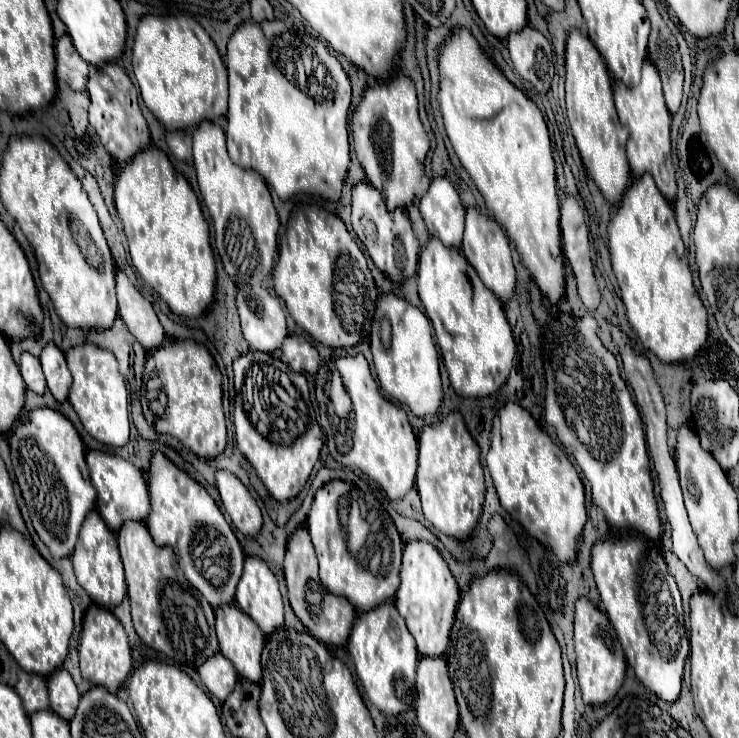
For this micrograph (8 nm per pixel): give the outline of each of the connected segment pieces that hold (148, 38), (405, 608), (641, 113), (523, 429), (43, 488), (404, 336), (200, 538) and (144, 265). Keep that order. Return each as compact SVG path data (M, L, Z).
M149 14L141 18L133 44L133 72L145 106L167 130L195 128L203 120L217 120L227 114L227 68L209 34L189 15Z
M413 540L403 548L401 586L395 594L395 606L405 618L405 624L415 638L421 656L443 656L449 644L449 632L455 620L455 608L459 602L459 588L451 576L445 560L429 542Z
M643 62L639 86L625 88L623 84L615 84L615 108L621 124L629 130L627 158L633 174L641 176L645 172L651 172L659 192L669 202L673 202L677 196L677 184L675 184L675 168L671 162L671 138L669 138L671 114L665 106L659 72L655 72L655 66L651 62Z
M505 404L495 420L487 466L495 482L501 506L515 518L525 532L553 550L559 562L575 562L577 546L585 526L585 488L575 466L519 404Z
M39 408L31 410L29 418L15 428L9 444L15 478L37 536L45 542L53 558L71 556L79 528L97 500L85 464L85 446L77 430L63 414L51 408Z
M387 294L379 298L379 314L391 322L391 346L383 348L381 338L371 338L371 352L373 352L373 366L377 372L379 388L395 398L397 402L405 404L415 416L435 416L443 392L441 392L441 376L439 376L439 354L433 342L433 328L427 322L425 314L411 306L405 298Z
M155 452L151 460L147 482L151 514L145 524L153 536L153 542L175 550L185 578L207 598L207 602L211 602L211 606L231 604L235 600L235 588L243 570L243 550L233 532L227 530L227 520L215 500L201 484L171 464L161 452Z
M153 146L139 152L129 164L125 164L115 182L115 206L123 220L131 262L139 276L167 302L171 312L189 318L205 314L215 294L215 260L209 244L209 224L203 218L199 198L183 176L175 176L169 158L161 150Z

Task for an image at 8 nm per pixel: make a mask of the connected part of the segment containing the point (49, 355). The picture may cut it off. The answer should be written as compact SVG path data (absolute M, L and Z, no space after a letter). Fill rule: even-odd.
M51 342L43 348L39 360L41 360L43 372L45 372L45 378L47 378L47 386L53 394L53 398L57 402L65 402L69 388L71 388L71 374L69 374L63 352Z

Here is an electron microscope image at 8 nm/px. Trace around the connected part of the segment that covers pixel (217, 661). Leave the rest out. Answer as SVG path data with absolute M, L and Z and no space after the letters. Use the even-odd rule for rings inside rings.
M219 652L213 658L209 658L205 664L199 666L199 676L201 676L203 686L221 702L231 694L237 682L235 668Z

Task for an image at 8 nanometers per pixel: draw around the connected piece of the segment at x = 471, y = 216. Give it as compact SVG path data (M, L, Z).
M467 208L465 214L465 236L463 236L463 254L469 264L477 270L483 284L505 304L513 296L515 290L515 268L511 260L509 238L503 228L489 216L479 214L475 208Z

